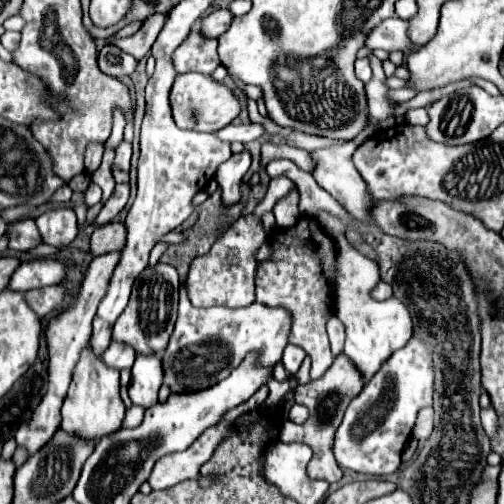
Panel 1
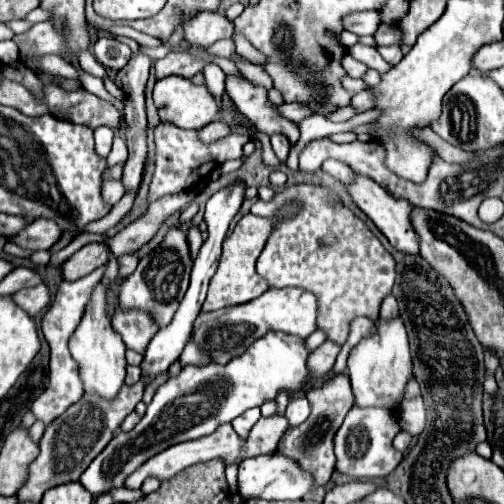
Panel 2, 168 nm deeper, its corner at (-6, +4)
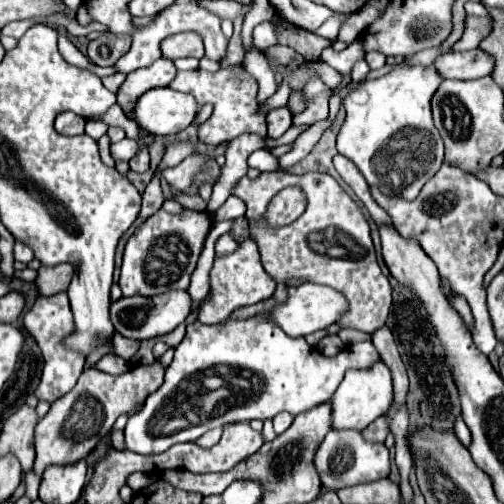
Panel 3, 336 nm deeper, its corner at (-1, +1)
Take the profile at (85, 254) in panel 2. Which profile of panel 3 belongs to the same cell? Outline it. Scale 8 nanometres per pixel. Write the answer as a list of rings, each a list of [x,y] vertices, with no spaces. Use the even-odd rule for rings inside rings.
[[[59,263],[53,267],[43,265],[39,269],[39,277],[35,283],[37,283],[41,295],[55,295],[59,291],[67,291],[73,275],[75,275],[73,263]]]

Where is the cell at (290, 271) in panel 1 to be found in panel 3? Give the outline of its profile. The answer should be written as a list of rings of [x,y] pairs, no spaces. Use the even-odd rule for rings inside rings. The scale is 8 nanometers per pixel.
[[[281,171],[261,173],[259,179],[255,181],[251,181],[249,177],[239,181],[239,185],[233,189],[233,195],[245,201],[247,217],[251,219],[259,217],[259,213],[263,213],[271,197],[289,185],[299,185],[301,189],[305,189],[307,211],[287,227],[255,231],[263,269],[275,279],[275,283],[287,285],[287,281],[291,279],[301,279],[307,283],[311,281],[333,287],[349,303],[347,311],[337,321],[337,325],[341,329],[357,329],[363,333],[373,333],[387,319],[391,307],[391,285],[377,263],[373,241],[369,235],[369,225],[363,213],[331,175],[325,173],[289,175]]]

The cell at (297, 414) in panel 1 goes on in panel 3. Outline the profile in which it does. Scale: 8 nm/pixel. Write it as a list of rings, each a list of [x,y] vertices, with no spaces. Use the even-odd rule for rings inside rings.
[[[279,413],[275,419],[273,419],[273,425],[275,425],[275,433],[283,433],[289,429],[289,425],[293,423],[293,415],[291,413]]]

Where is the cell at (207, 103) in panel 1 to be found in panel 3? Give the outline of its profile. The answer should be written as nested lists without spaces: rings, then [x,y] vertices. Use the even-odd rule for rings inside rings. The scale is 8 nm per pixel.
[[[155,87],[137,99],[137,123],[153,135],[177,135],[197,117],[199,105],[195,97],[173,91],[171,87]]]

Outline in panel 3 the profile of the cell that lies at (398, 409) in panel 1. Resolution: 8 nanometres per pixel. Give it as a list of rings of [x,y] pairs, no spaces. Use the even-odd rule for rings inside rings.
[[[331,429],[315,453],[315,467],[321,483],[327,489],[339,491],[343,487],[379,481],[389,475],[389,449],[383,443],[367,441],[357,429]]]

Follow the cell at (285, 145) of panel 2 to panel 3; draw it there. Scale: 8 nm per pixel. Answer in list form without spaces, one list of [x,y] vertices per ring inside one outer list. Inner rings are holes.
[[[287,107],[273,109],[267,113],[267,127],[269,127],[269,137],[279,139],[289,127],[291,127],[291,111]]]

